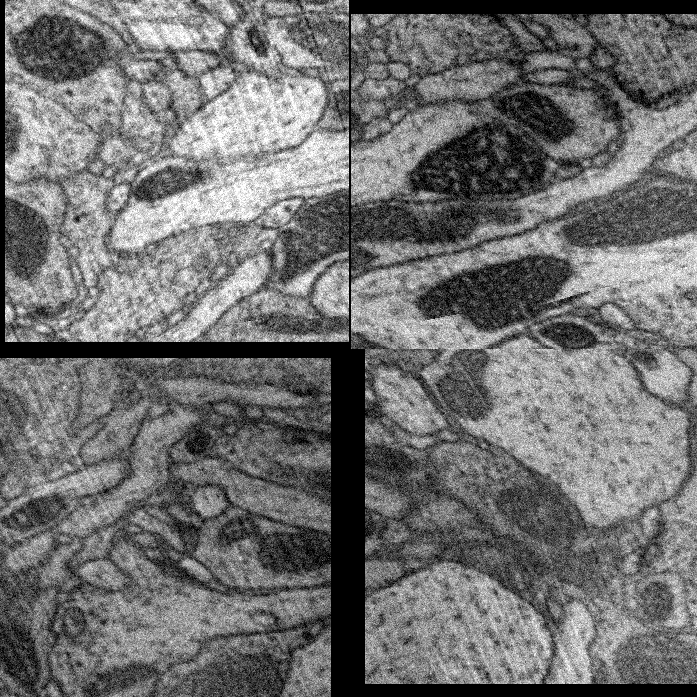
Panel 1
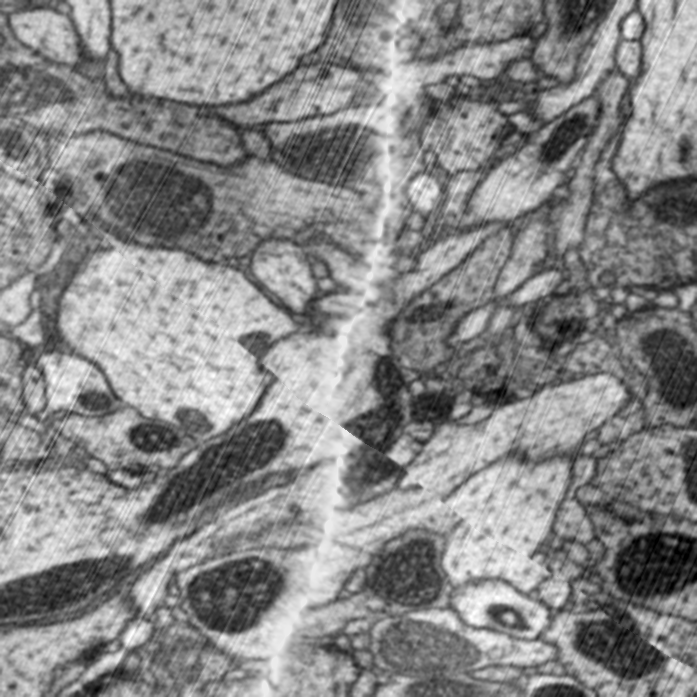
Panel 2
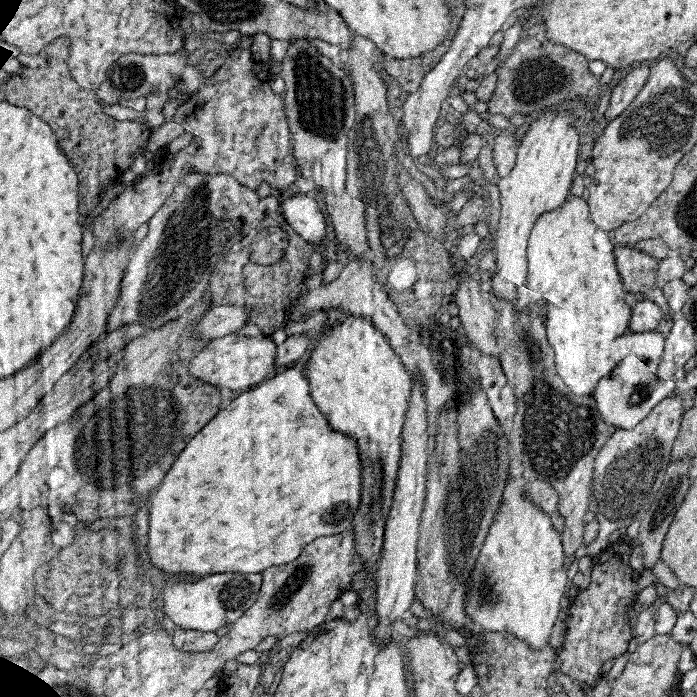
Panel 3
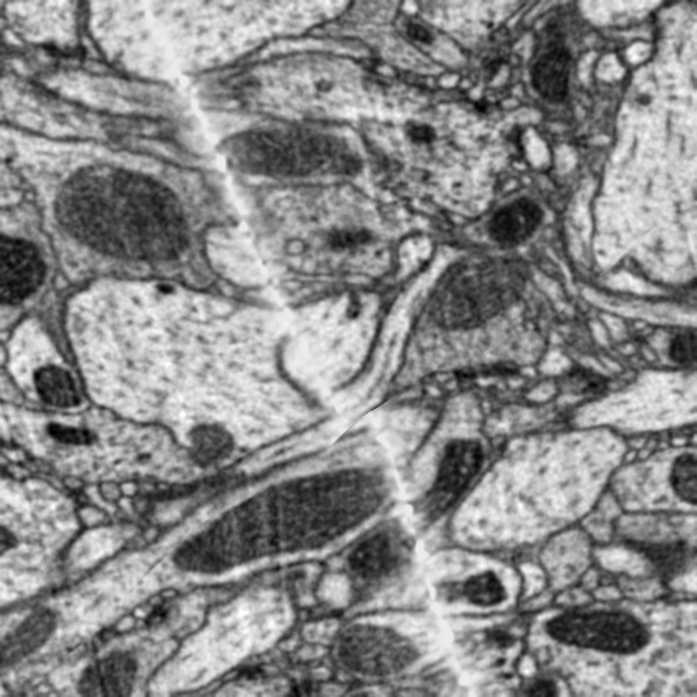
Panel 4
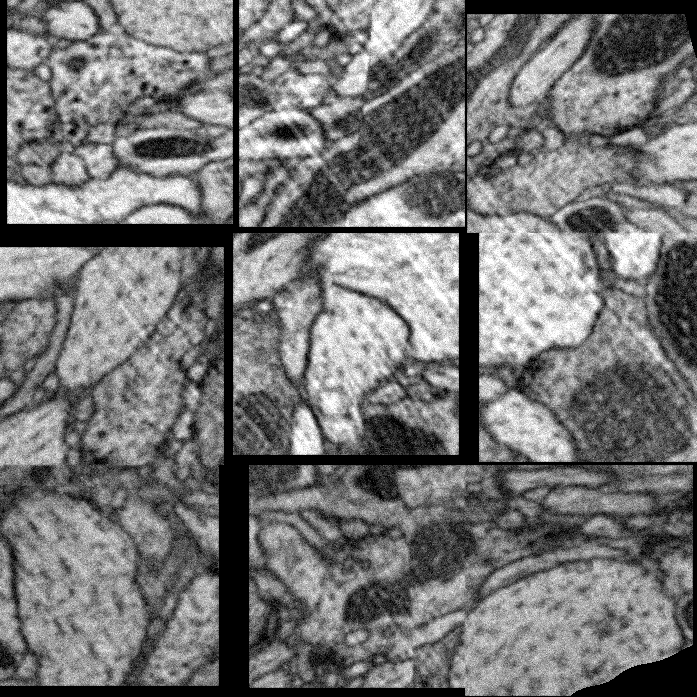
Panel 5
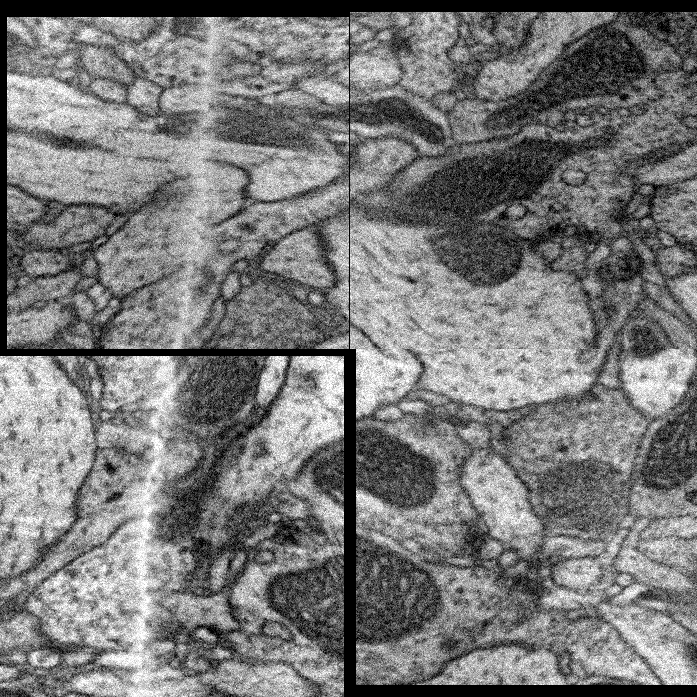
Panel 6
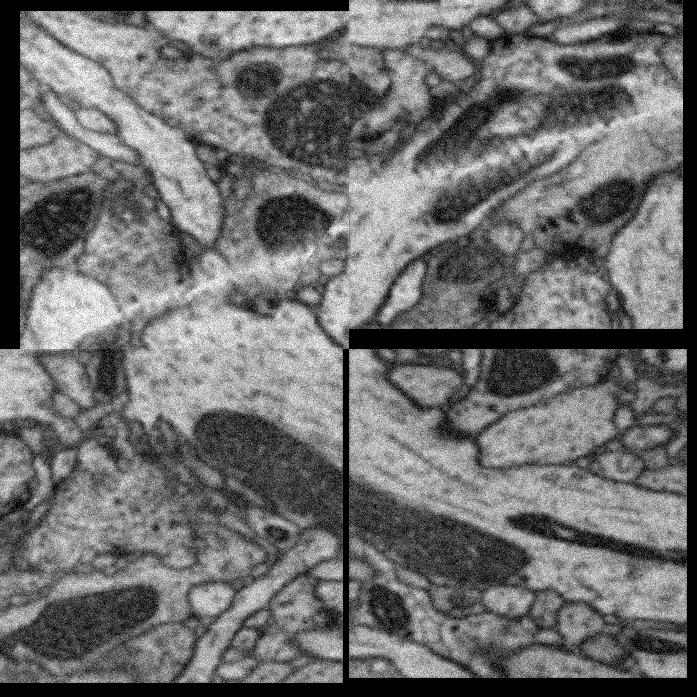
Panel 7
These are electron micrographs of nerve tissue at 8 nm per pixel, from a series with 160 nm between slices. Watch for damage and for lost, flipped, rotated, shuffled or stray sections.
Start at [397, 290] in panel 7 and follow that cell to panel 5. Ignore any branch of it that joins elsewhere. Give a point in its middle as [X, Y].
[305, 445]

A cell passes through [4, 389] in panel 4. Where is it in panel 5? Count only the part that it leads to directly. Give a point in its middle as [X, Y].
[666, 196]

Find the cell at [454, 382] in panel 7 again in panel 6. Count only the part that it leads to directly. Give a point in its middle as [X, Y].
[297, 257]

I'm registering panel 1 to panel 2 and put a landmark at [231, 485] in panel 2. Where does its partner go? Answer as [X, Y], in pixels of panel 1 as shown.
[472, 278]

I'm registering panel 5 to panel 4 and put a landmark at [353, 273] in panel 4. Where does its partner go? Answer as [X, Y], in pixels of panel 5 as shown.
[354, 435]

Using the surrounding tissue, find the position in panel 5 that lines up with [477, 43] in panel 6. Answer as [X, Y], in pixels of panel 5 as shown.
[351, 42]

